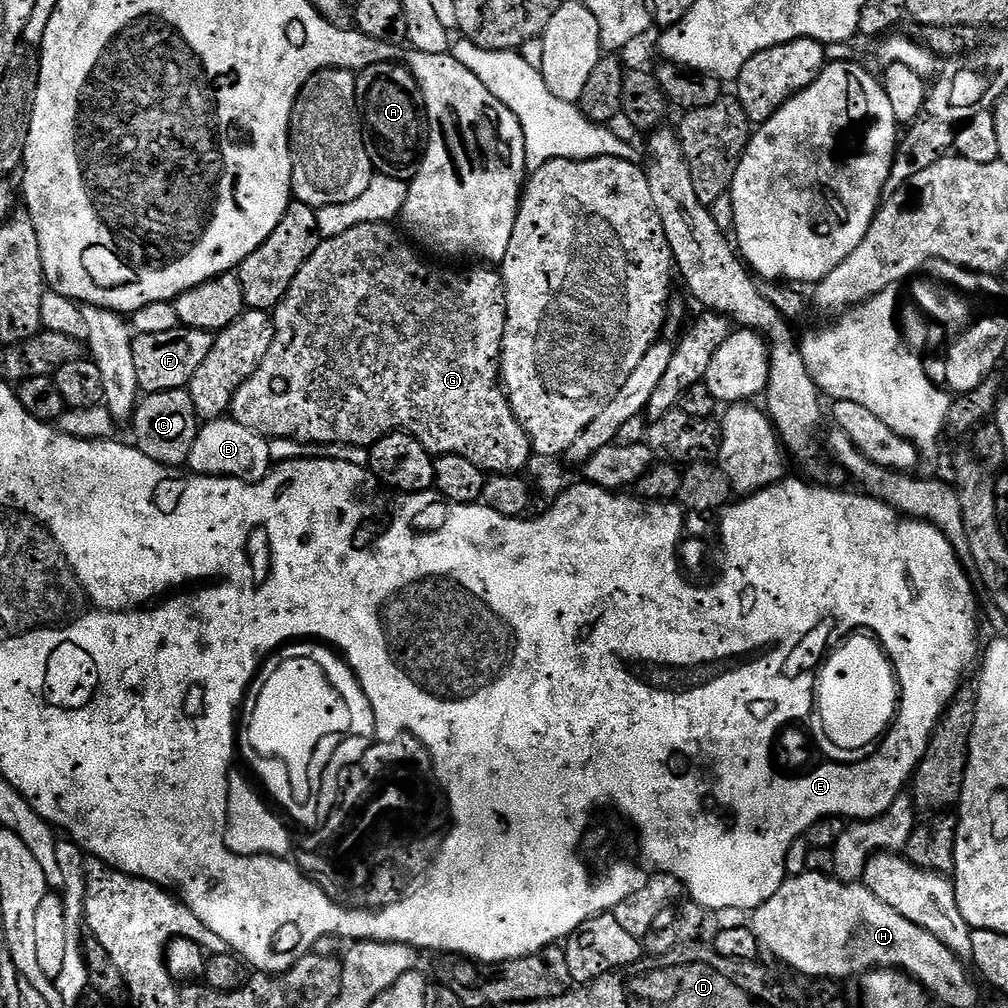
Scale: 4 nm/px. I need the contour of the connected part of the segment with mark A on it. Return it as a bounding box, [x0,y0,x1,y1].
[356,63,428,181]

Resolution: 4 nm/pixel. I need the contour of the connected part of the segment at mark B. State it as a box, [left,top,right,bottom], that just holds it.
[187,418,273,484]

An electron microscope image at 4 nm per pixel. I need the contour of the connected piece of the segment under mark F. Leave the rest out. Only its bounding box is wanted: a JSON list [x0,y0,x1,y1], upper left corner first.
[133,326,216,393]

